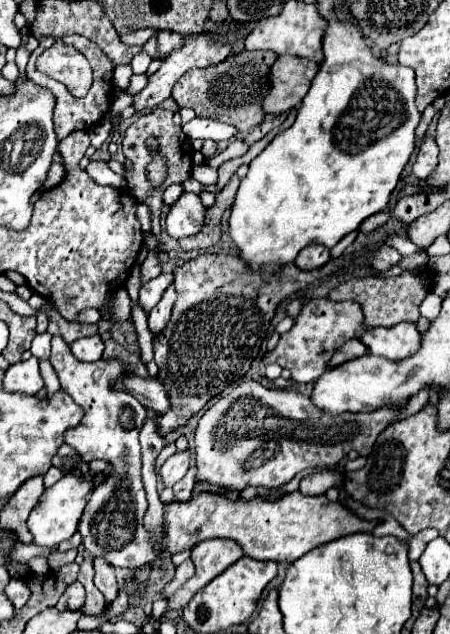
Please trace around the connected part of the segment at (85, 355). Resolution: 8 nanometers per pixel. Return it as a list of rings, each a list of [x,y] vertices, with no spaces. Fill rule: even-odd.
[[[99,336],[79,338],[71,344],[71,352],[81,362],[97,362],[103,354],[103,340]]]

